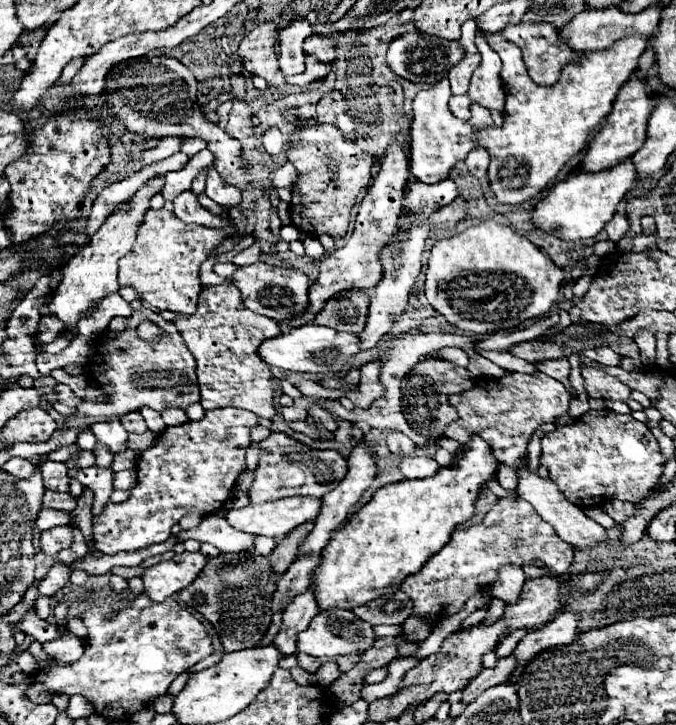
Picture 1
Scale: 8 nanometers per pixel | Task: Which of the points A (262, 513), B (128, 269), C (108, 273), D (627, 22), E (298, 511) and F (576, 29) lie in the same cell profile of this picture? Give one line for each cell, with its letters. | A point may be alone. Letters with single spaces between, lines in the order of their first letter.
A E
B
C
D F

